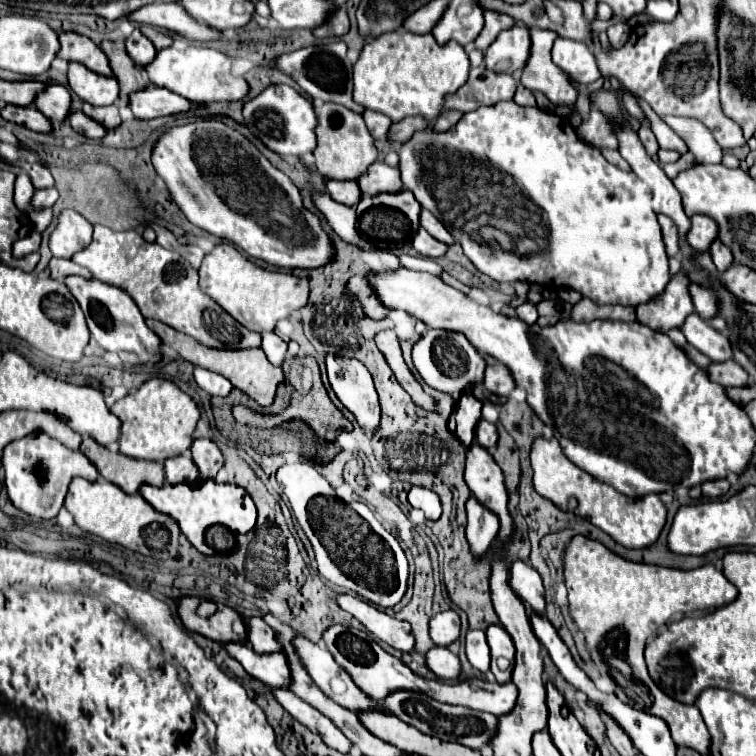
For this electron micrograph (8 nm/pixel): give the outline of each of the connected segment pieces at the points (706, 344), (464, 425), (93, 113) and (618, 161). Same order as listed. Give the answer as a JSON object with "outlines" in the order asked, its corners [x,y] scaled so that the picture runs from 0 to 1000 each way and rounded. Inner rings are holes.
{"outlines":[[[[914,414],[906,422],[906,430],[901,430],[901,440],[906,443],[911,456],[925,462],[940,478],[970,475],[970,462],[964,456],[964,448],[959,446],[959,440],[943,435],[935,425],[922,419],[922,414]]],[[[612,520],[610,528],[602,533],[602,541],[594,552],[602,565],[602,575],[610,583],[610,589],[618,594],[628,581],[628,565],[636,554],[636,530],[628,528],[623,520]]],[[[110,136],[110,149],[115,155],[120,155],[123,160],[139,165],[139,171],[152,171],[155,165],[160,165],[160,152],[155,147],[155,142],[144,139],[144,142],[126,142],[118,136]]],[[[792,197],[792,200],[795,200],[795,205],[798,205],[806,216],[811,216],[813,221],[832,226],[832,218],[824,213],[824,208],[821,208],[816,200],[811,200],[811,197]]]]}

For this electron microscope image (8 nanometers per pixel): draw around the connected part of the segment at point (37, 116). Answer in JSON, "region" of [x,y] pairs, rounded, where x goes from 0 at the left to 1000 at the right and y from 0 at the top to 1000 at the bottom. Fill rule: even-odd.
{"region":[[[9,139],[1,144],[1,155],[9,160],[17,160],[22,165],[30,165],[41,173],[52,173],[52,176],[67,176],[70,165],[65,157],[60,157],[49,144],[44,142],[20,142],[20,139]]]}

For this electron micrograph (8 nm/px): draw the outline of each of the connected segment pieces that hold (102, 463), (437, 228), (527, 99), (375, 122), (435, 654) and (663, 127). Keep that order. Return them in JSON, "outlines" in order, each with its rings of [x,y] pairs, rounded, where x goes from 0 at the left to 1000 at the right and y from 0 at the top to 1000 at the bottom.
{"outlines":[[[[110,578],[107,597],[126,612],[126,618],[142,636],[152,639],[165,652],[181,652],[192,639],[213,644],[218,636],[213,612],[176,607],[163,599],[147,599],[120,578]]],[[[557,276],[554,295],[557,295],[557,300],[560,300],[570,313],[575,313],[578,319],[586,319],[589,324],[599,324],[599,313],[597,313],[597,308],[583,298],[583,292],[578,292],[578,287],[573,287],[573,282]]],[[[684,112],[684,123],[681,123],[679,134],[681,134],[684,139],[700,139],[700,142],[708,142],[708,128],[705,128],[705,123],[702,123],[700,118],[694,118],[692,112]]],[[[483,147],[480,157],[485,163],[488,176],[493,179],[496,187],[515,187],[515,171],[517,171],[517,157],[499,149],[499,147]]],[[[573,856],[567,864],[560,866],[562,880],[581,896],[581,898],[604,898],[610,880],[604,866],[599,866],[591,856]]],[[[837,124],[860,161],[862,171],[873,196],[894,198],[901,204],[910,200],[906,188],[862,146],[862,143],[851,131]]]]}

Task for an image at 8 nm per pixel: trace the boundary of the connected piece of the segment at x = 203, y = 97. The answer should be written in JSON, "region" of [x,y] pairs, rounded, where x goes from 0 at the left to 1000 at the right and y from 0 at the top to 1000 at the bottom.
{"region":[[[221,62],[208,70],[205,81],[194,86],[194,99],[208,115],[218,115],[250,134],[284,136],[284,134],[324,134],[332,115],[324,102],[311,102],[306,97],[306,78],[298,70],[274,62],[247,62],[242,67]]]}

